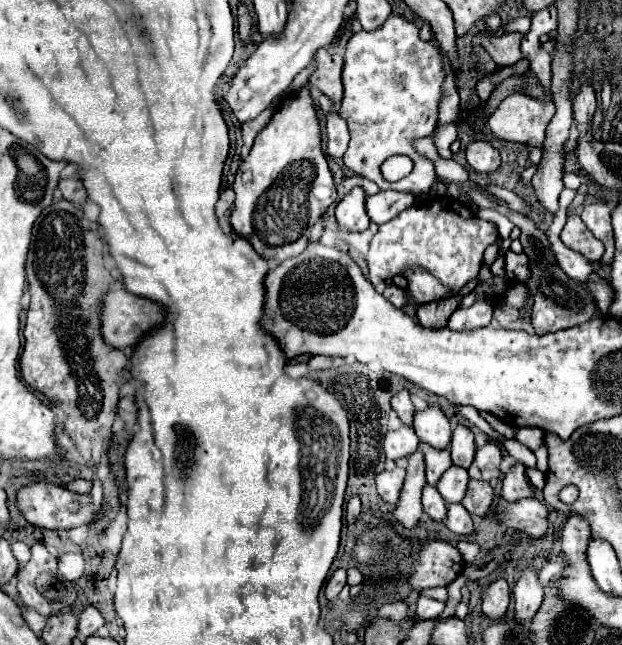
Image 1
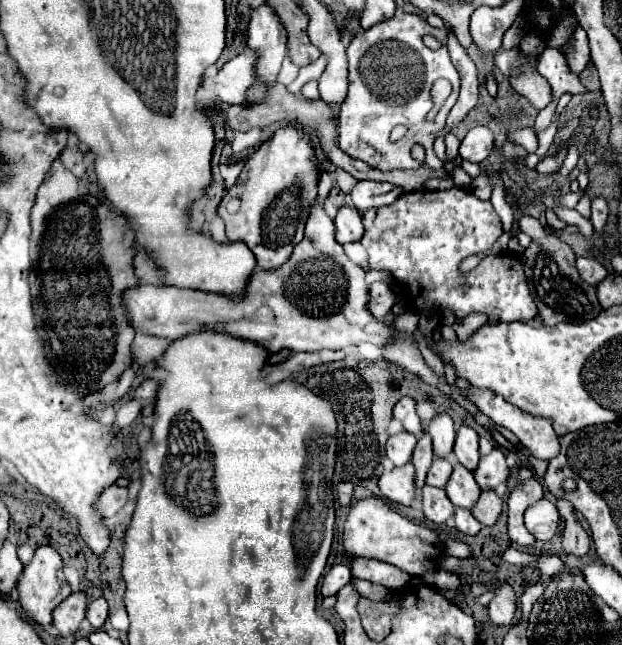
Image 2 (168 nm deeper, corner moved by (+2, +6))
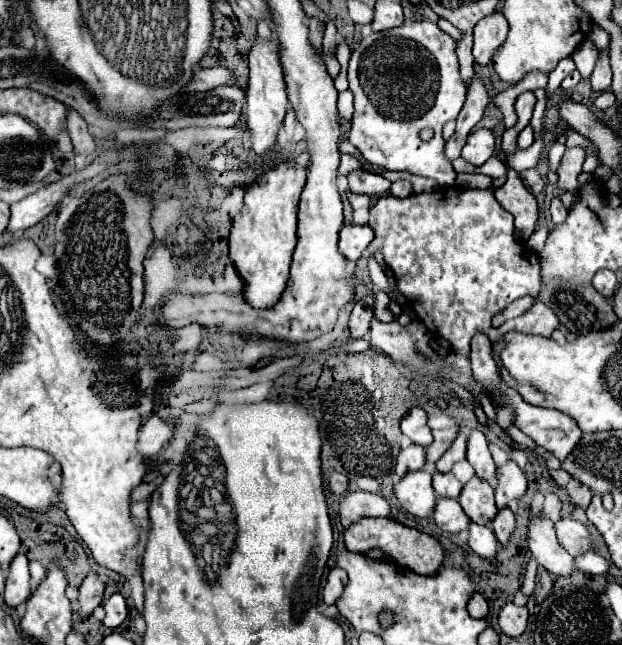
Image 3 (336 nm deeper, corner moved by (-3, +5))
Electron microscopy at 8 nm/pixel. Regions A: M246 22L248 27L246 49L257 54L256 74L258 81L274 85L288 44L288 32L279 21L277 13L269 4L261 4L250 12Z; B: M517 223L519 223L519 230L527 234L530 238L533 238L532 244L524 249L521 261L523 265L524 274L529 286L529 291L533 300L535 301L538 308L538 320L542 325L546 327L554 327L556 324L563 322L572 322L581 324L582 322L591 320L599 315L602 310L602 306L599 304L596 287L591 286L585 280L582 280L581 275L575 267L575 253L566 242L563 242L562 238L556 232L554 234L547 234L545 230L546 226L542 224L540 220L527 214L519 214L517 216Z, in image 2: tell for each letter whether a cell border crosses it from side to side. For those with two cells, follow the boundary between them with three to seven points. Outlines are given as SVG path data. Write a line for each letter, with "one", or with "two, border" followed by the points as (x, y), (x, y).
A: one
B: one

